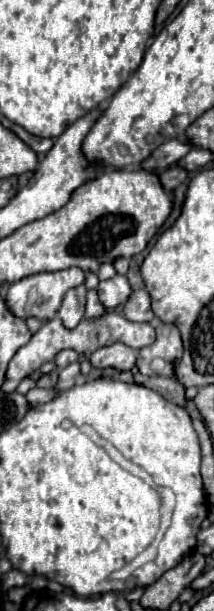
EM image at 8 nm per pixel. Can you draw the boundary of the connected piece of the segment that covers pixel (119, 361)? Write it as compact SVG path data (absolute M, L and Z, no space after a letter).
M114 343L110 347L102 347L90 355L90 363L96 369L114 367L118 371L132 369L136 365L136 351L124 343Z

